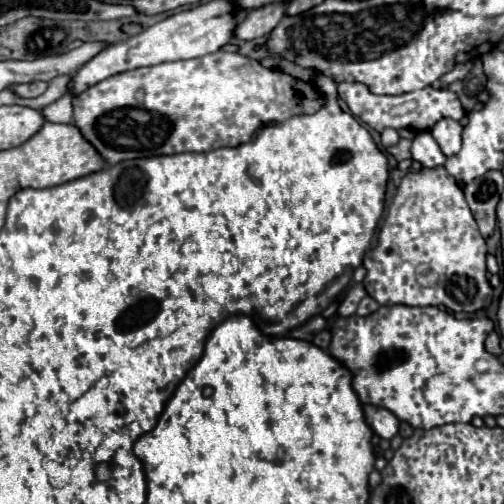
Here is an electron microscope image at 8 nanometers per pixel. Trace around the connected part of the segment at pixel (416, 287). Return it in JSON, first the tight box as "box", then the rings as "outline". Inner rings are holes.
{"box":[364,167,492,313],"outline":[[[422,167],[418,173],[406,173],[402,177],[402,183],[398,185],[398,191],[390,203],[390,209],[388,209],[388,215],[384,219],[384,225],[380,229],[380,235],[378,235],[378,245],[376,249],[368,251],[364,255],[364,267],[366,267],[366,277],[364,277],[364,287],[368,291],[368,295],[372,299],[376,299],[380,305],[412,305],[412,307],[428,307],[428,305],[444,305],[446,309],[454,311],[454,313],[474,313],[474,311],[480,311],[484,307],[490,305],[492,301],[492,287],[486,279],[486,241],[480,237],[480,231],[478,231],[478,225],[474,221],[474,215],[470,213],[470,207],[464,199],[464,191],[462,187],[456,183],[456,179],[444,169],[444,167]]]}

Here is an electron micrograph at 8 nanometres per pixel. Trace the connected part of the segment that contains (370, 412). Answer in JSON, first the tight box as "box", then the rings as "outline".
{"box":[364,405,400,439],"outline":[[[366,405],[364,407],[364,413],[366,413],[366,419],[372,427],[372,431],[376,435],[380,435],[382,439],[392,439],[396,433],[398,433],[398,425],[400,421],[396,419],[396,415],[388,409],[382,409],[382,407],[372,407],[372,405]]]}

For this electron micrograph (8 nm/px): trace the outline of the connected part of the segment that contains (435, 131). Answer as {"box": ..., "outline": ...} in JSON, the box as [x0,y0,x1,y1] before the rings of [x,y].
{"box":[432,119,462,157],"outline":[[[440,119],[432,129],[432,137],[440,145],[442,153],[446,157],[456,155],[460,151],[460,135],[462,135],[462,125],[454,119]]]}

